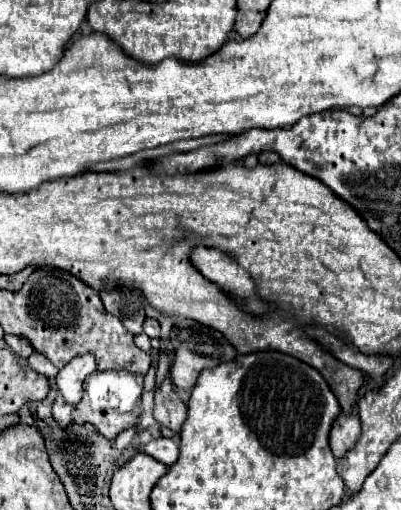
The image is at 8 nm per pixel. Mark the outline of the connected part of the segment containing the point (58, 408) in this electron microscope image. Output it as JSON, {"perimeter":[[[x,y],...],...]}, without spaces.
{"perimeter":[[[58,395],[58,399],[56,399],[56,403],[54,403],[52,413],[54,413],[54,419],[56,419],[62,427],[66,427],[70,421],[74,421],[74,417],[72,417],[72,407],[66,405],[60,395]]]}

